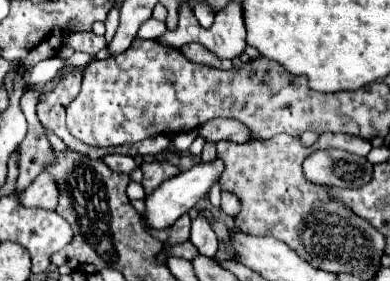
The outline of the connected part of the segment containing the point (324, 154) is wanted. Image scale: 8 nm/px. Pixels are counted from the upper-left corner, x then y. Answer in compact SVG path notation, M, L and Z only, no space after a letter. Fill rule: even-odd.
M341 149L331 151L315 151L303 163L305 177L311 183L325 185L325 187L349 187L357 189L371 181L373 163L367 157L351 155Z

